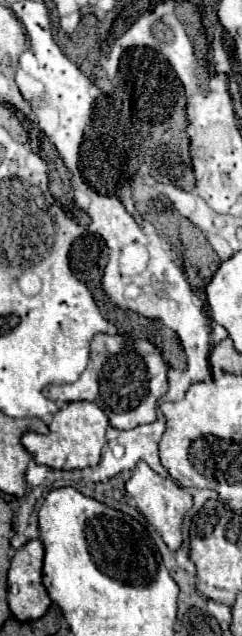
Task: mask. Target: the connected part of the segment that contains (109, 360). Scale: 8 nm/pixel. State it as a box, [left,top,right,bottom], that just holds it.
[44,333,168,429]

